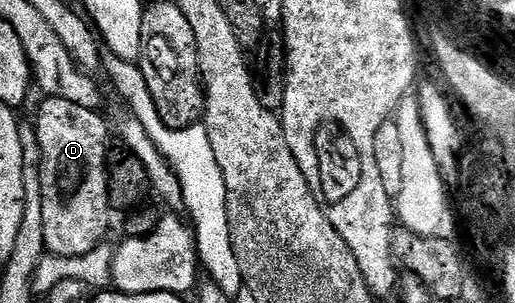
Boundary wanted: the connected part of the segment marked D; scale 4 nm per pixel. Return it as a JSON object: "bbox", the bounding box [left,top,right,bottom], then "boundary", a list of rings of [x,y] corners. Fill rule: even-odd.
{"bbox":[34,97,114,258],"boundary":[[[45,97],[43,101],[44,103],[41,104],[40,111],[37,112],[36,118],[34,117],[34,125],[36,135],[38,136],[38,144],[42,148],[40,171],[42,172],[42,232],[46,232],[44,249],[47,253],[66,256],[67,258],[86,256],[86,252],[90,252],[94,247],[101,245],[107,239],[104,237],[108,234],[108,217],[114,214],[112,201],[108,199],[108,151],[110,149],[108,130],[110,134],[110,126],[104,123],[103,113],[100,110],[82,108],[82,104],[74,104],[71,100],[62,100],[61,98]]]}

